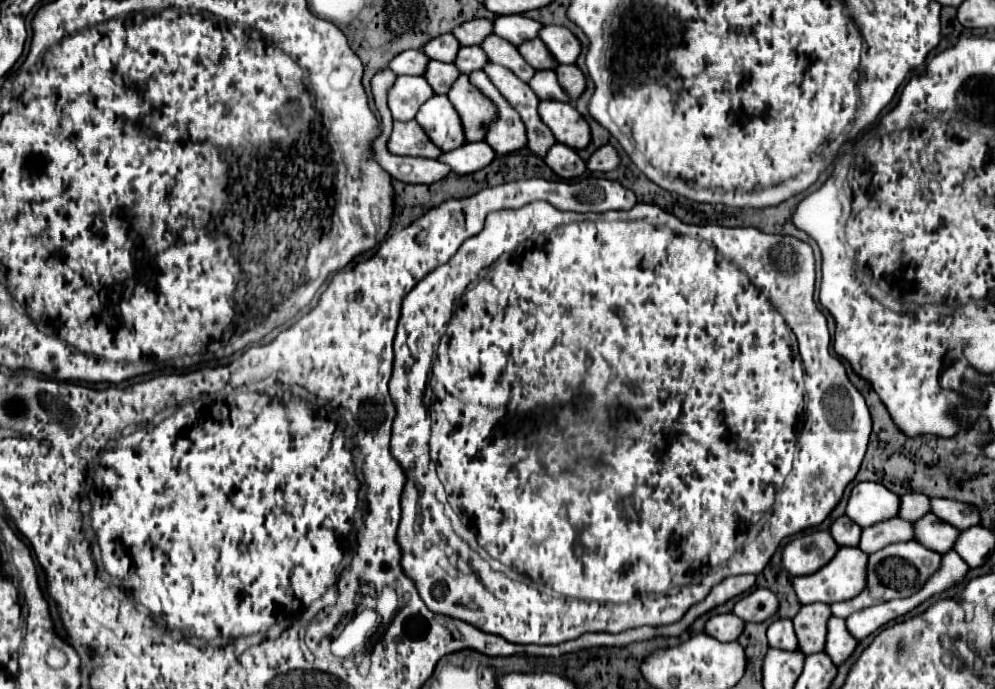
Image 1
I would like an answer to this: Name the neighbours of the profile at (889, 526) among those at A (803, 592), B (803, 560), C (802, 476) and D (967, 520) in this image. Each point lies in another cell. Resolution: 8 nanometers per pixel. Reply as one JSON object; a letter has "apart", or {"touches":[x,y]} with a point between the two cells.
{"A":{"touches":[862,551]},"B":"apart","C":"apart","D":"apart"}

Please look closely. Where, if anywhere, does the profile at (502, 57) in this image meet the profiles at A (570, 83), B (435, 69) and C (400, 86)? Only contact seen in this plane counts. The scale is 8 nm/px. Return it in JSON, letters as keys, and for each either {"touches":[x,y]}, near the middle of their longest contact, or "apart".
{"A":"apart","B":"apart","C":"apart"}

